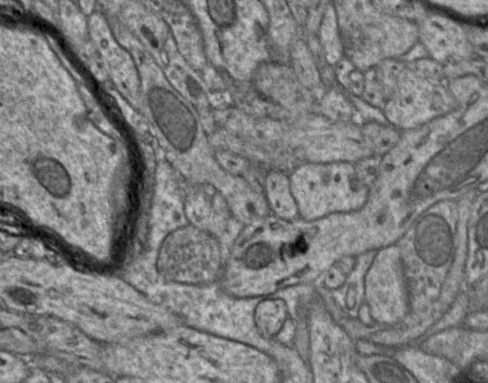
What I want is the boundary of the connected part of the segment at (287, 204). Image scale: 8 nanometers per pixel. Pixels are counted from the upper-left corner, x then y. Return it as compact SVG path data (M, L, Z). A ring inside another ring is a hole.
M268 170L264 196L273 215L284 220L294 220L299 217L297 203L290 191L288 173Z

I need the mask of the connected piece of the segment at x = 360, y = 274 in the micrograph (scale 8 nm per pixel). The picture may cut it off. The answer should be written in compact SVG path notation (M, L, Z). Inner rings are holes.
M368 250L356 257L356 262L344 284L331 290L336 304L350 317L357 318L359 308L364 302L365 276L378 250Z

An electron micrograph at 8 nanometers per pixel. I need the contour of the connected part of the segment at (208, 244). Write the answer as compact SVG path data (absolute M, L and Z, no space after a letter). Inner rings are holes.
M191 224L171 232L163 241L157 259L158 271L169 281L185 284L206 284L220 275L220 250L218 240L207 231Z

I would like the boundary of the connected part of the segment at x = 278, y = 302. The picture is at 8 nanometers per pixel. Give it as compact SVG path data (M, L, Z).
M265 299L256 306L254 312L255 324L266 338L273 338L287 317L287 306L282 299Z

